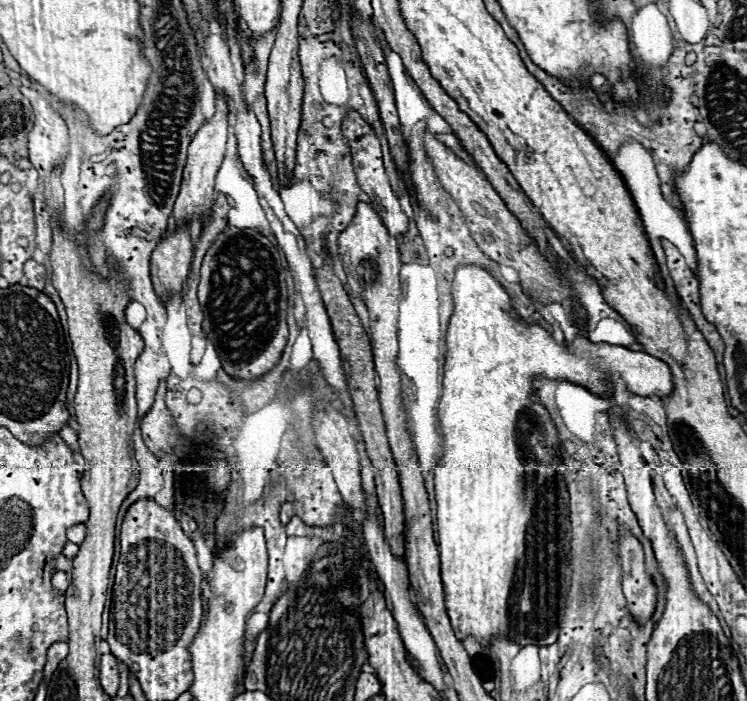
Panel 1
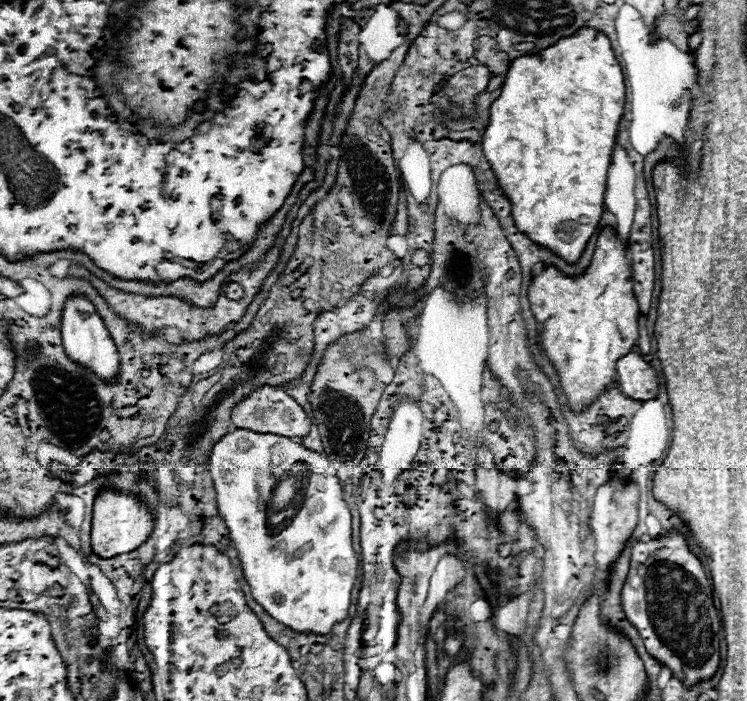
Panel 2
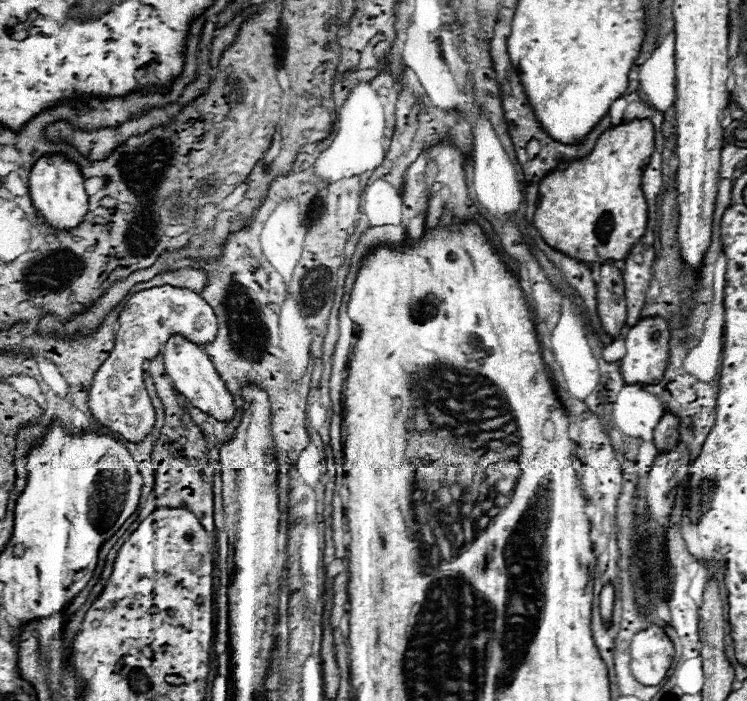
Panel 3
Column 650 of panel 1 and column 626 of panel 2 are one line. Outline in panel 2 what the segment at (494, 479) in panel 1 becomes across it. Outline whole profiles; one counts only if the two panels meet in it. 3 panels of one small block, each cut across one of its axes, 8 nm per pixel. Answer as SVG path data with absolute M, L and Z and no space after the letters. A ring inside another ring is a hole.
M636 352L620 358L616 362L618 370L618 386L622 394L632 400L652 400L658 396L658 374L656 370Z

